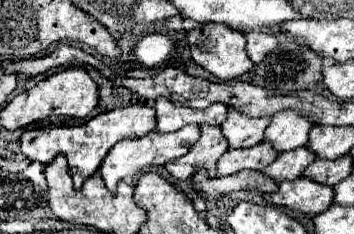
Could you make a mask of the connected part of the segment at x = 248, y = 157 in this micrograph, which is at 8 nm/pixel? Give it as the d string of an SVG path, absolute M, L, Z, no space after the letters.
M252 146L246 150L228 150L220 156L216 166L216 176L236 174L240 170L264 170L274 162L278 154L270 150L270 146Z

